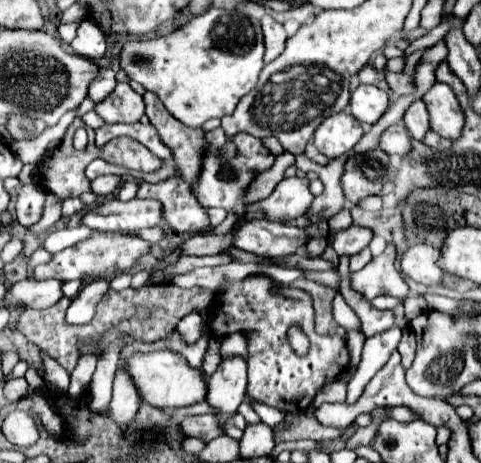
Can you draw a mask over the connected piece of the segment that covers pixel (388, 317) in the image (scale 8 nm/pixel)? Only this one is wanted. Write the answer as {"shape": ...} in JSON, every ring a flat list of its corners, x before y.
{"shape":[[349,256,339,258,339,274,341,274,340,292,347,304,353,308,353,312,357,314,357,318,361,320,363,334,369,338,369,336,389,330,395,324,393,310,377,310,369,304,369,300,365,296,352,290]]}

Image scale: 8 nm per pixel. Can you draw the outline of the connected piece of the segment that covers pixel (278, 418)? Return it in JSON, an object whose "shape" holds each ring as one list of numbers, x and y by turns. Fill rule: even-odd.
{"shape":[[251,402,251,404,255,406,255,412,259,414,259,418,261,418,265,424,269,424,271,428,277,426,279,422,283,422,283,418,285,418,285,414,283,414,281,410,275,410,275,408,263,406,263,404,259,404,259,402]]}

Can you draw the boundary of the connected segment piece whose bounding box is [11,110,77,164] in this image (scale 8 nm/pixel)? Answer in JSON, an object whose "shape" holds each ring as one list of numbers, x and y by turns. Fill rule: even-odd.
{"shape":[[69,110,57,126,47,126,37,138,33,140,19,140,19,142,13,142,11,144,11,152,15,152,25,164,37,164,45,152,47,152,47,146,53,142,53,140,61,140,67,132,67,128,71,126,71,122,77,118,77,110]]}

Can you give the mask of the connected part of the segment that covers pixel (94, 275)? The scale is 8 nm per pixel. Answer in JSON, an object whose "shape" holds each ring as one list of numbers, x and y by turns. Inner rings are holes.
{"shape":[[103,232,103,234,93,234,89,240,83,240,71,248,65,248,61,252,57,252,53,256,51,262,41,264,35,268,35,280,97,280,97,278,105,278,111,280,115,278,119,272,125,272,133,266,133,262,143,256,147,250,151,248,149,242,141,240,141,238,133,238,133,236,125,236,125,234,115,234,115,232]]}

